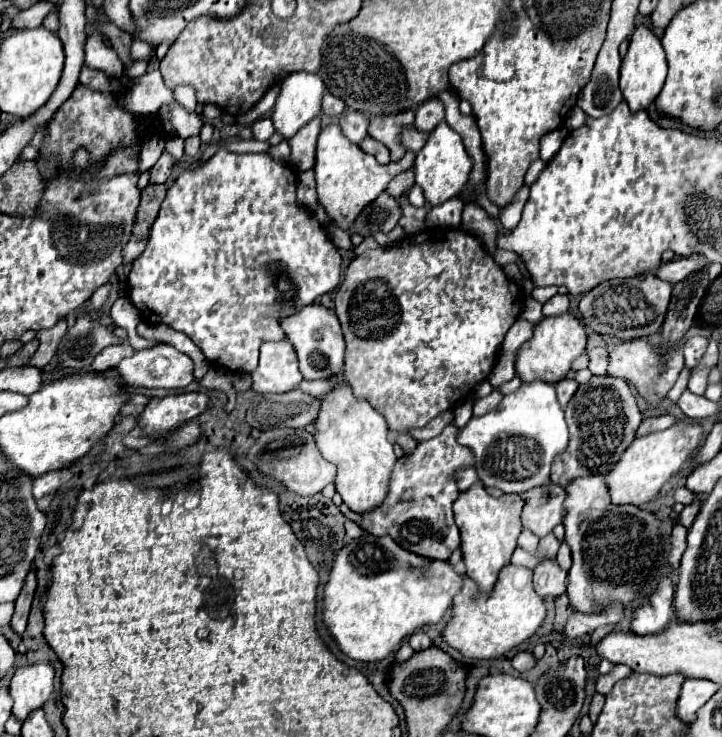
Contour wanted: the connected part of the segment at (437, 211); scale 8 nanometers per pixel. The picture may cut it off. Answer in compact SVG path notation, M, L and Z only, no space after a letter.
M454 197L442 205L436 205L430 209L428 213L428 225L430 227L450 227L456 229L460 225L460 217L462 217L462 207L464 201L460 197Z

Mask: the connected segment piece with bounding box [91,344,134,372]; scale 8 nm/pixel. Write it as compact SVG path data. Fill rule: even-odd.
M127 344L108 346L96 355L91 369L96 372L102 372L114 368L122 359L132 356L133 353L134 349Z

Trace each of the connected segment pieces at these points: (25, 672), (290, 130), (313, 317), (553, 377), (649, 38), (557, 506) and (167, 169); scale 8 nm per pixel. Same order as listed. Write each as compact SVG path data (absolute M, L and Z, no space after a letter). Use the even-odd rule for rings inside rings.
M48 663L18 667L10 681L10 695L14 699L12 715L24 721L30 711L44 705L54 691L54 669Z
M292 73L282 81L282 91L272 109L272 123L276 133L290 139L296 131L322 111L324 85L316 73Z
M310 303L310 305L304 305L302 309L294 311L292 315L284 317L280 323L286 333L286 339L296 349L300 373L304 375L304 379L330 379L332 375L342 371L342 367L344 367L344 337L342 337L340 321L332 309L328 309L320 303Z
M572 313L556 315L556 317L542 317L534 325L534 337L526 341L516 353L516 375L530 383L530 381L546 381L546 383L556 383L566 377L570 371L572 361L582 355L586 347L586 329L584 325L576 319Z
M640 25L640 27L636 27L636 31L630 37L630 47L628 47L628 53L622 59L622 67L620 67L620 89L622 89L626 103L630 105L630 111L646 109L658 97L660 89L664 87L664 79L666 79L664 47L662 47L660 39L648 27Z
M552 481L544 487L534 487L522 493L522 527L538 537L546 537L546 533L550 533L564 519L564 497L564 489Z
M164 151L162 157L158 159L158 163L150 169L150 185L158 185L158 183L166 183L170 173L172 173L174 161L170 159L170 155Z

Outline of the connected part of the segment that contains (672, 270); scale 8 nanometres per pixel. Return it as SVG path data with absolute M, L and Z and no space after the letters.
M698 257L668 261L668 263L662 263L658 267L656 277L660 277L662 281L670 281L674 285L674 283L686 279L686 275L694 273L694 269L702 269L702 265L706 265L706 261L704 259L698 259Z

